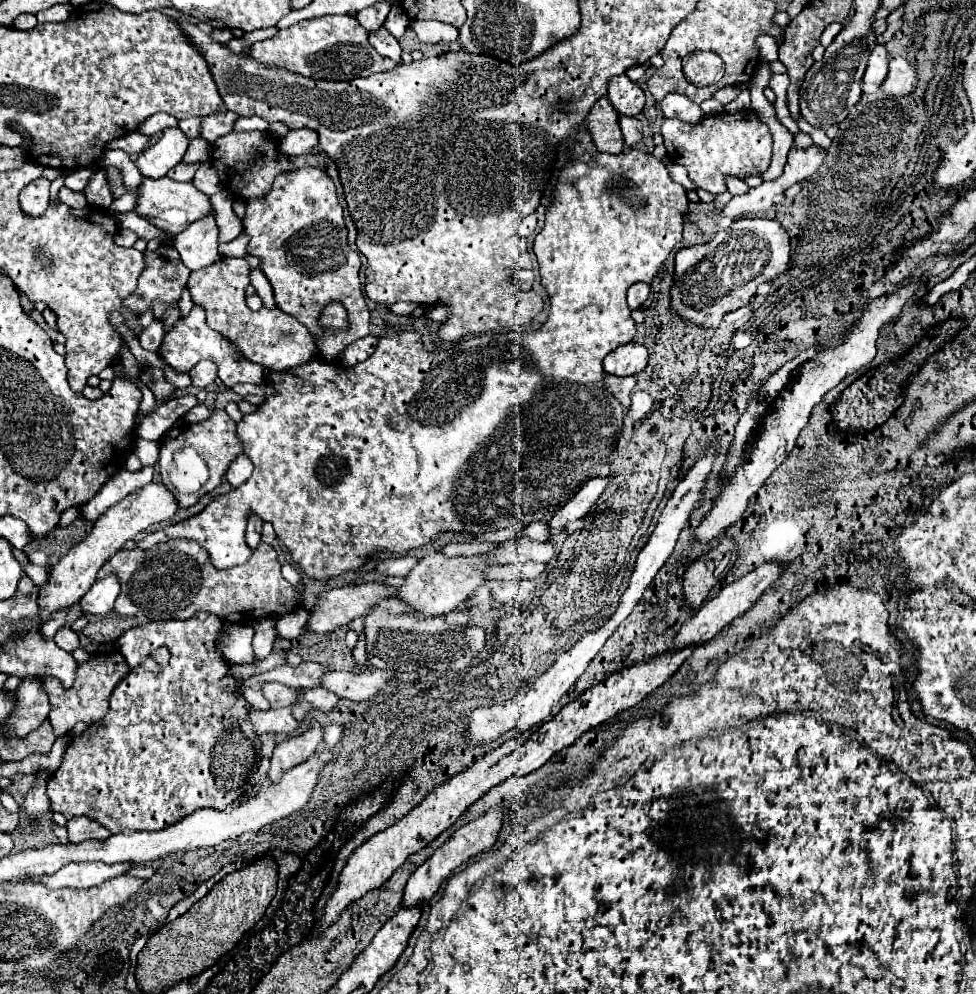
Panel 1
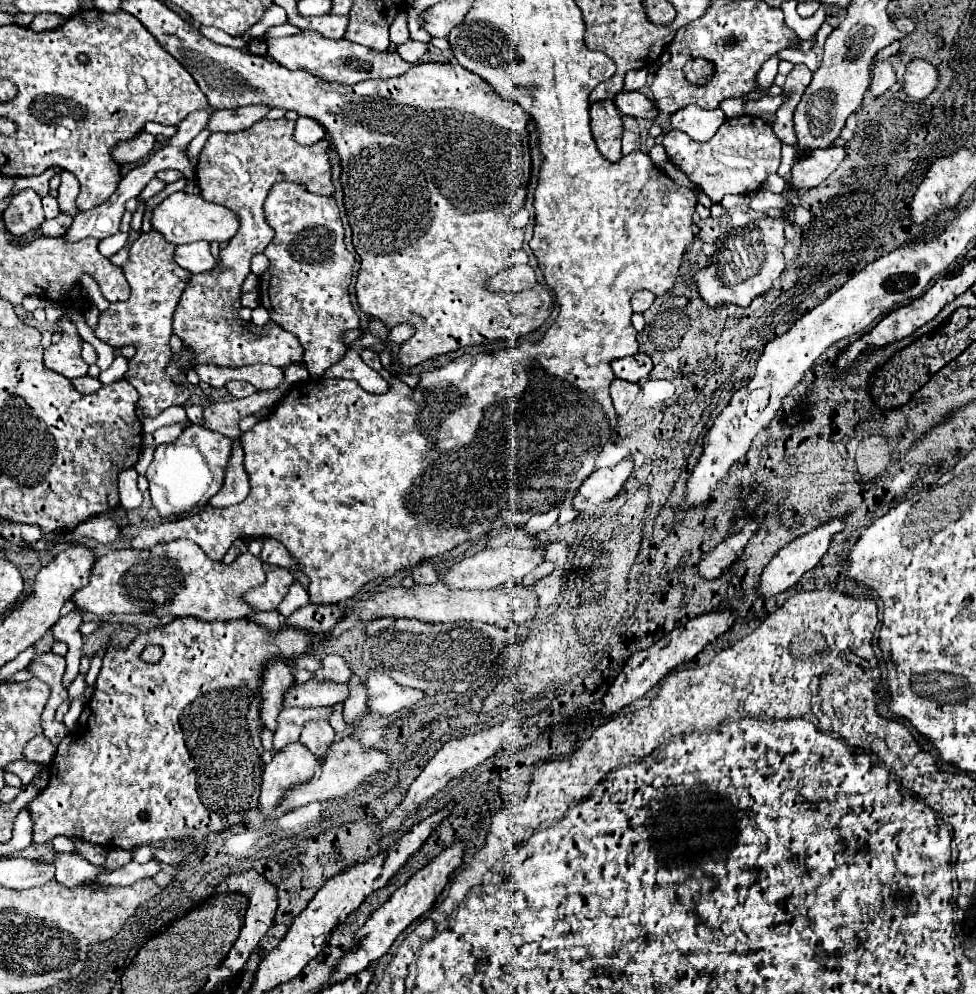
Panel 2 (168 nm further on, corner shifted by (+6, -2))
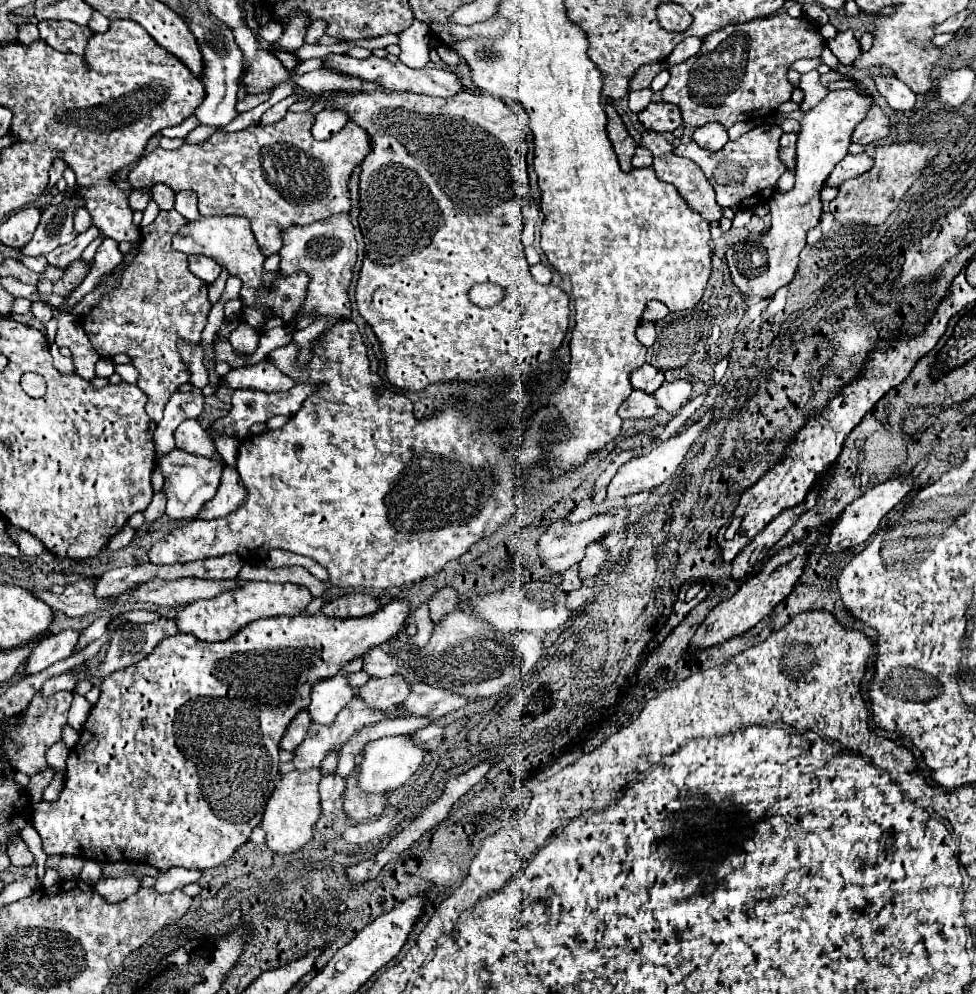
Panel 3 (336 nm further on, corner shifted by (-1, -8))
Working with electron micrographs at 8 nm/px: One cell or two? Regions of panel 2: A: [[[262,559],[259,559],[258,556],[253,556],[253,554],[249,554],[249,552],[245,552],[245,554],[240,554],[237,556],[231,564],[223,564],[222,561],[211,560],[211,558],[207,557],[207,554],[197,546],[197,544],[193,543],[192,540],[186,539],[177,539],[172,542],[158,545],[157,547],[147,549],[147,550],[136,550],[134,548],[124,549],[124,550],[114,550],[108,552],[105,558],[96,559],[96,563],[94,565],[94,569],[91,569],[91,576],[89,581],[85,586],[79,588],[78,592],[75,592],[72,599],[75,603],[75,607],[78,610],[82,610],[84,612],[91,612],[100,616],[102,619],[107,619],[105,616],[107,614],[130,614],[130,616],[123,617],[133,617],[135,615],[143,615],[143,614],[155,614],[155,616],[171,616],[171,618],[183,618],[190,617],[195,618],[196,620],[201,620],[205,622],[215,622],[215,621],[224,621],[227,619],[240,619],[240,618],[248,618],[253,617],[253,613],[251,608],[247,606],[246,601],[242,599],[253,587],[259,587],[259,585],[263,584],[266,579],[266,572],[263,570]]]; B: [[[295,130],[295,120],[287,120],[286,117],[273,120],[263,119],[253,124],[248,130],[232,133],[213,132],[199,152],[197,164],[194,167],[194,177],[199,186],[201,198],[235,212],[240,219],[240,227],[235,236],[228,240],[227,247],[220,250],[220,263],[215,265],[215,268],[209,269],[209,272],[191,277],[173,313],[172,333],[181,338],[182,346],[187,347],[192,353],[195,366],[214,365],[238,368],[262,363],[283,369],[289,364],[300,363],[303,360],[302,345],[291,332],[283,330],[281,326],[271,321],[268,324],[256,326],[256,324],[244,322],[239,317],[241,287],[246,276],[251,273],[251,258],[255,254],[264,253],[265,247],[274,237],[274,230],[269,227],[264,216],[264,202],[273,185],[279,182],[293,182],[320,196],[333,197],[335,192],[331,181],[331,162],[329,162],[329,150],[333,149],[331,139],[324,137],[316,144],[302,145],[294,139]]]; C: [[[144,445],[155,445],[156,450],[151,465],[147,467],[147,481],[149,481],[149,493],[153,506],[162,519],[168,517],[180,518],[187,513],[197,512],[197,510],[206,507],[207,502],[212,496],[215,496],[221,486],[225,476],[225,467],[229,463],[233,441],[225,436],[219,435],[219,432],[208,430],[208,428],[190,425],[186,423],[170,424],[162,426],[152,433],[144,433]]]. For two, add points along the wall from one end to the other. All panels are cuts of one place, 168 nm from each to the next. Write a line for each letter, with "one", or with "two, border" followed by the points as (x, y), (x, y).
A: one
B: one
C: two, border (190, 425), (173, 441), (160, 443), (156, 447)

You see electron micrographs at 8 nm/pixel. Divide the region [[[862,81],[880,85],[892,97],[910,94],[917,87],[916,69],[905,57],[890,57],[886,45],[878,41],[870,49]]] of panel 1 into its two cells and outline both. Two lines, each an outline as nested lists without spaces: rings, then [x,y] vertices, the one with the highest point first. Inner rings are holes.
[[[876,41],[872,49],[870,49],[867,68],[862,81],[875,85],[882,84],[887,77],[889,61],[890,55],[888,55],[886,45]]]
[[[890,57],[888,73],[880,84],[883,93],[892,97],[910,94],[917,87],[916,69],[905,57]]]

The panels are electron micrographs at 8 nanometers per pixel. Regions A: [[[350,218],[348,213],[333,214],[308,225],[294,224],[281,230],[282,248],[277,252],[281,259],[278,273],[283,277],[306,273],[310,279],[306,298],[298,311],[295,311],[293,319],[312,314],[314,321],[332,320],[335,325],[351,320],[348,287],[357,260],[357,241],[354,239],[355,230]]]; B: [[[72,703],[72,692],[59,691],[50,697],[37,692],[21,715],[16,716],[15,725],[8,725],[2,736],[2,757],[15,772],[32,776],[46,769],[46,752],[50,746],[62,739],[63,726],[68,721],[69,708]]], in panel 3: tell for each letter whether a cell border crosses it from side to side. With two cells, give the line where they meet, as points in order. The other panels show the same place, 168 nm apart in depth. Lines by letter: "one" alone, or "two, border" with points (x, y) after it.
A: one
B: one

